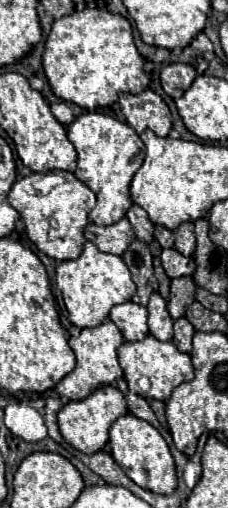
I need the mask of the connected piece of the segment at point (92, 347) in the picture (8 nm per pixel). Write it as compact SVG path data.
M105 320L101 326L97 328L83 328L81 334L77 338L69 340L71 350L75 352L77 364L75 368L57 384L57 392L59 396L67 398L67 400L83 400L87 398L93 390L97 390L99 386L107 386L111 382L115 382L117 378L123 376L123 370L119 366L117 360L117 348L123 344L123 336L119 332L119 328L111 322Z

